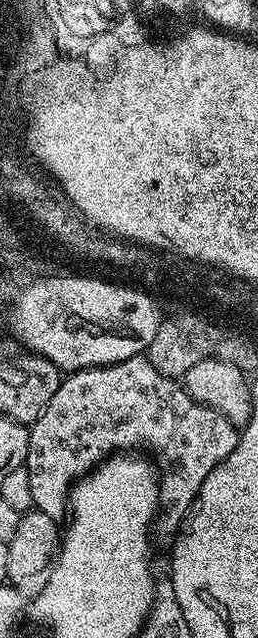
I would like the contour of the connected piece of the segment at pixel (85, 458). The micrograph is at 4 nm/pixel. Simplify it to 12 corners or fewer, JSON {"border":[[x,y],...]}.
{"border":[[146,356],[76,369],[29,426],[33,506],[146,451],[170,542],[240,430]]}

